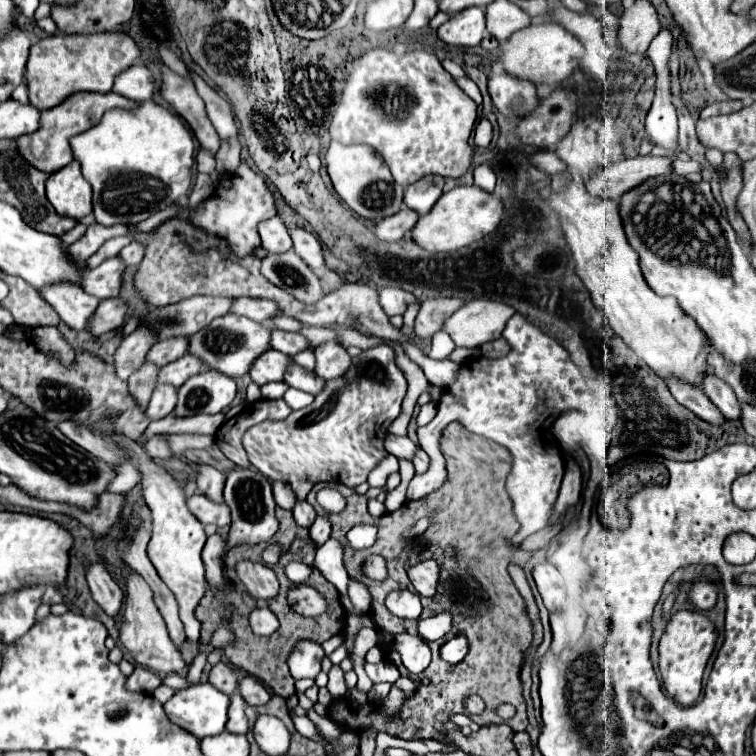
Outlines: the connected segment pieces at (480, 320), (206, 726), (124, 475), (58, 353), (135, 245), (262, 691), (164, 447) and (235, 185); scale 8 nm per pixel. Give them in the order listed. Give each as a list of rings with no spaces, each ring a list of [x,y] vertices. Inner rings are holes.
[[[475,300],[461,306],[443,326],[455,346],[477,348],[489,340],[497,340],[515,312],[503,302]]]
[[[195,684],[175,692],[163,708],[171,722],[203,740],[225,730],[229,696],[211,684]]]
[[[125,462],[121,466],[115,466],[117,478],[109,484],[109,492],[129,492],[139,484],[139,478],[143,478],[139,468],[133,468],[133,464]]]
[[[55,326],[35,328],[35,330],[31,332],[31,340],[35,340],[35,344],[37,344],[43,352],[55,356],[59,362],[71,362],[71,358],[73,358],[73,354],[75,354],[75,350],[67,344],[67,340],[61,336],[59,328],[55,328]]]
[[[131,242],[129,246],[125,246],[123,250],[121,250],[121,254],[119,254],[129,266],[131,264],[139,264],[141,260],[143,260],[143,244],[139,244],[139,242]]]
[[[241,676],[239,678],[239,694],[243,696],[243,700],[251,706],[259,706],[259,704],[267,704],[271,694],[269,690],[253,676]]]
[[[155,434],[149,442],[147,442],[147,454],[151,458],[167,458],[171,456],[171,448],[169,448],[169,434]]]
[[[241,162],[237,172],[231,176],[229,188],[215,188],[215,194],[211,194],[211,198],[189,212],[191,222],[195,220],[197,226],[203,226],[203,230],[211,230],[211,234],[219,234],[219,238],[231,242],[231,254],[235,254],[235,258],[255,256],[255,250],[261,246],[257,226],[259,222],[273,218],[275,214],[275,198],[265,184],[265,178],[253,172],[245,162]]]

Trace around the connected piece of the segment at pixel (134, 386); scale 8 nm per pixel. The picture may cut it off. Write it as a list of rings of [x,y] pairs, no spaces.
[[[143,362],[131,376],[129,376],[129,392],[135,396],[135,400],[139,402],[141,408],[147,408],[153,386],[157,382],[157,374],[159,374],[159,366]]]

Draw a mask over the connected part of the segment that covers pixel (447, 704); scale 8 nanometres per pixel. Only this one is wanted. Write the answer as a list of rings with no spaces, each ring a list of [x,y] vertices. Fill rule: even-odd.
[[[451,422],[441,438],[441,450],[447,458],[447,480],[445,486],[439,488],[437,492],[415,500],[415,502],[405,502],[403,510],[387,512],[381,518],[373,518],[367,512],[367,496],[357,494],[353,488],[339,486],[335,482],[323,482],[315,484],[313,490],[307,496],[307,502],[317,510],[319,516],[325,516],[331,522],[331,538],[335,540],[345,540],[347,530],[351,530],[355,524],[365,522],[369,518],[369,524],[377,526],[377,540],[371,548],[365,548],[367,554],[381,554],[387,560],[389,568],[389,578],[385,582],[373,582],[365,578],[359,572],[361,566],[361,550],[349,548],[345,542],[345,566],[350,578],[361,578],[363,584],[369,588],[371,594],[371,610],[369,618],[373,624],[389,634],[417,634],[417,620],[403,620],[395,618],[387,608],[385,608],[385,598],[391,590],[397,588],[407,588],[413,590],[413,584],[407,578],[407,568],[423,562],[423,560],[435,560],[441,570],[441,578],[437,584],[437,594],[433,598],[423,598],[423,612],[421,618],[439,614],[443,610],[453,612],[453,628],[447,636],[443,636],[437,642],[429,642],[431,648],[431,664],[427,666],[425,672],[413,676],[403,664],[399,656],[389,656],[389,662],[395,664],[401,672],[401,676],[411,676],[413,680],[423,680],[429,678],[429,686],[419,686],[411,698],[405,700],[399,716],[403,716],[403,740],[413,740],[413,738],[427,738],[427,734],[435,734],[441,738],[441,734],[453,738],[457,732],[457,726],[451,722],[451,714],[465,714],[463,700],[469,694],[477,694],[485,700],[485,710],[479,716],[473,716],[473,722],[485,726],[485,724],[507,724],[513,732],[525,730],[527,728],[527,712],[525,712],[525,700],[521,694],[521,662],[523,654],[529,648],[533,640],[533,628],[525,612],[525,604],[521,594],[517,592],[509,572],[509,538],[519,530],[519,524],[511,512],[511,498],[507,496],[505,490],[505,478],[511,472],[511,454],[507,448],[499,446],[497,442],[491,442],[487,438],[477,434],[471,434],[465,430],[465,442],[463,442],[463,426],[459,422]],[[333,486],[341,490],[341,494],[347,500],[347,506],[341,514],[327,514],[323,508],[317,504],[315,494],[325,488]],[[431,516],[431,526],[427,532],[409,544],[401,540],[401,534],[413,526],[419,518]],[[453,546],[457,548],[457,554],[451,558],[443,556],[443,548]],[[505,628],[523,628],[523,652],[521,652],[521,640],[513,632],[505,632]],[[463,634],[469,640],[469,652],[467,656],[459,662],[449,666],[447,662],[441,662],[439,648],[451,640],[453,636]],[[503,702],[509,702],[517,708],[517,714],[511,720],[501,720],[495,712],[495,708]]]

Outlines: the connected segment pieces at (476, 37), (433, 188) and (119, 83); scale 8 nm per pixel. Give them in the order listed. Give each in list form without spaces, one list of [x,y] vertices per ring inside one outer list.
[[[465,8],[451,16],[437,30],[439,38],[451,46],[479,46],[485,36],[483,8]]]
[[[427,174],[419,182],[405,188],[405,204],[419,214],[427,214],[443,194],[445,178],[439,174]]]
[[[133,64],[115,78],[113,92],[131,98],[133,102],[145,102],[153,96],[153,76],[143,64]]]

